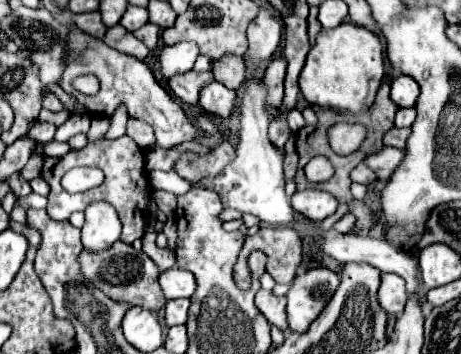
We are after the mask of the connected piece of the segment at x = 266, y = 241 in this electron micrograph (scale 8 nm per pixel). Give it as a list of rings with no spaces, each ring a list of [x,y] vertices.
[[[262,227],[256,235],[246,237],[234,273],[234,279],[242,289],[250,287],[247,261],[252,251],[266,253],[266,271],[276,283],[292,283],[296,267],[302,259],[302,241],[294,229]]]

